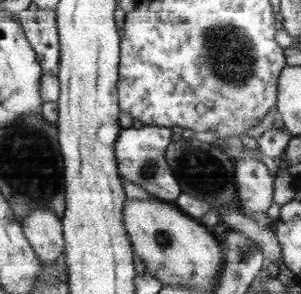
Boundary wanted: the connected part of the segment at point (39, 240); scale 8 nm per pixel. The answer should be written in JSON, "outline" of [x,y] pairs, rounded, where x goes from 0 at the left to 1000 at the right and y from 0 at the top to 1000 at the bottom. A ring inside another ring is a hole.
{"outline":[[[120,711],[80,745],[80,782],[143,895],[189,895],[219,864],[213,748],[179,718]]]}

